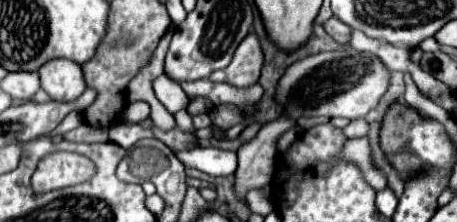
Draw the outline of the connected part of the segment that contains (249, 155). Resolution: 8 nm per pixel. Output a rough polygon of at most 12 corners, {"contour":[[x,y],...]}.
{"contour":[[287,116],[265,124],[239,150],[235,196],[271,182]]}

